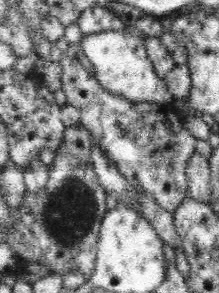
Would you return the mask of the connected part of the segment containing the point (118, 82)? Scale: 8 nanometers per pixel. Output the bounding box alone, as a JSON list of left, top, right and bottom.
[80,30,173,104]

